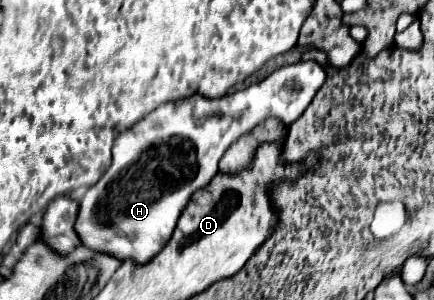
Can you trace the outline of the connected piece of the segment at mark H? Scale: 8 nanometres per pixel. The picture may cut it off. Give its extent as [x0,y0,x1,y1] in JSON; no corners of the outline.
[76,61,326,265]

